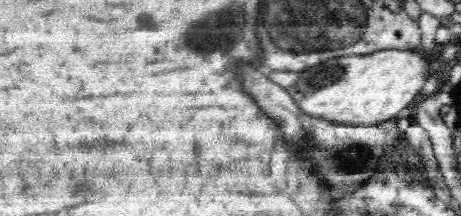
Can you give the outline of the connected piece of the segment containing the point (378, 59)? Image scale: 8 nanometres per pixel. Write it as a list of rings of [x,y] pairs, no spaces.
[[[420,50],[374,51],[367,55],[348,55],[328,59],[301,72],[297,83],[291,87],[290,98],[298,106],[302,114],[311,118],[322,119],[337,126],[376,126],[395,118],[403,109],[414,104],[419,97],[428,76],[435,65],[428,66],[428,61]]]

